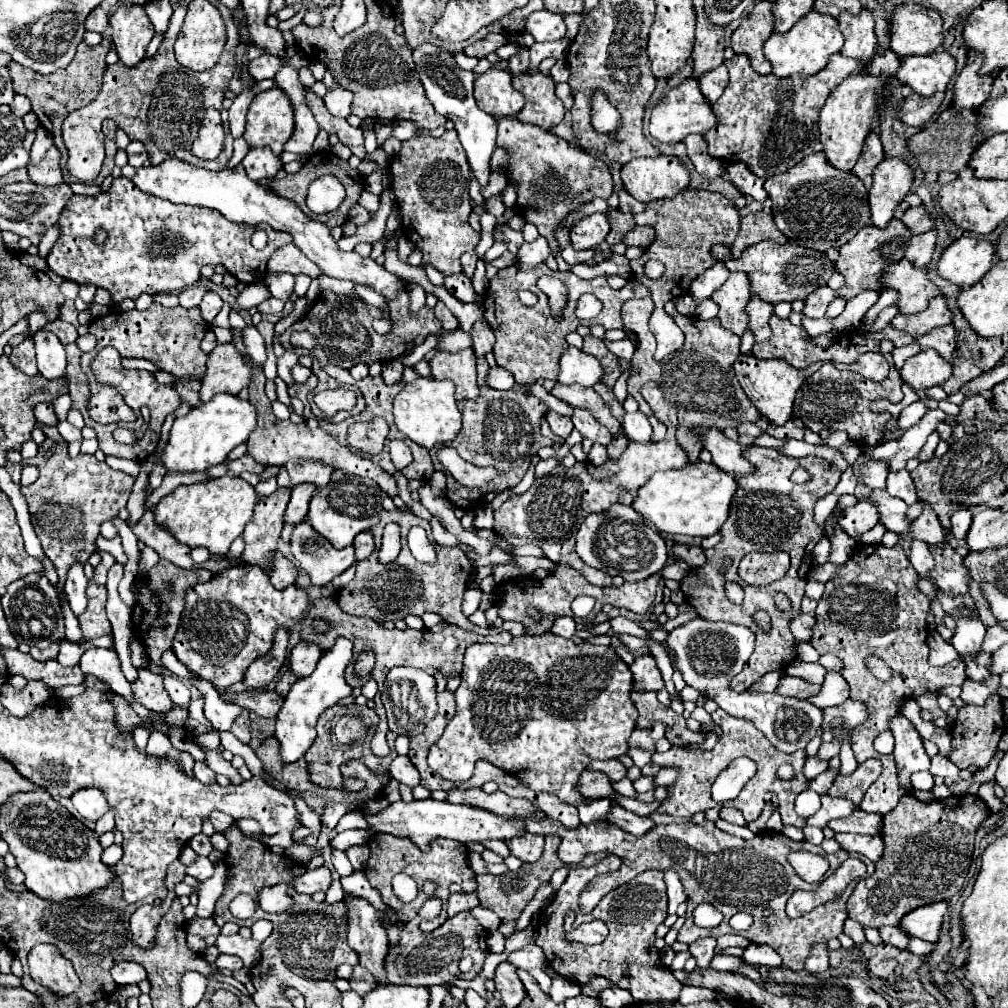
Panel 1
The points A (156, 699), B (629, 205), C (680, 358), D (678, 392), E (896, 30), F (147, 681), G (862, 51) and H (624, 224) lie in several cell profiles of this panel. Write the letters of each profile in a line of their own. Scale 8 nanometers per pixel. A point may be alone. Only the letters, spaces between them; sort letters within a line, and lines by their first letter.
A F
B
C D
E
G
H

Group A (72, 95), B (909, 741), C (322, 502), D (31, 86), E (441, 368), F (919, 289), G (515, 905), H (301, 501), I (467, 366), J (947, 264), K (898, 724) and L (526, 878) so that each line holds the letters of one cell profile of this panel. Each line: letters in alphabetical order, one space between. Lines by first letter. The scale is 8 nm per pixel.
A D
B K
C
E I
F
G L
H
J

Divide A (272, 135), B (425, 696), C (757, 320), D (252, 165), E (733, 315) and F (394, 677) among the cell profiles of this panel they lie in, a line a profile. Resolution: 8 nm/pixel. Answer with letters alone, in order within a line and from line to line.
A
B F
C
D
E

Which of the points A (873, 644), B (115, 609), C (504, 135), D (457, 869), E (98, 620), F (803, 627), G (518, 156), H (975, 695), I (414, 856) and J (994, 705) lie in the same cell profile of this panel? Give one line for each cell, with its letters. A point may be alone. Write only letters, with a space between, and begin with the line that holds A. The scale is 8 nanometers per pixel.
A
B
C G
D I
E
F
H
J

